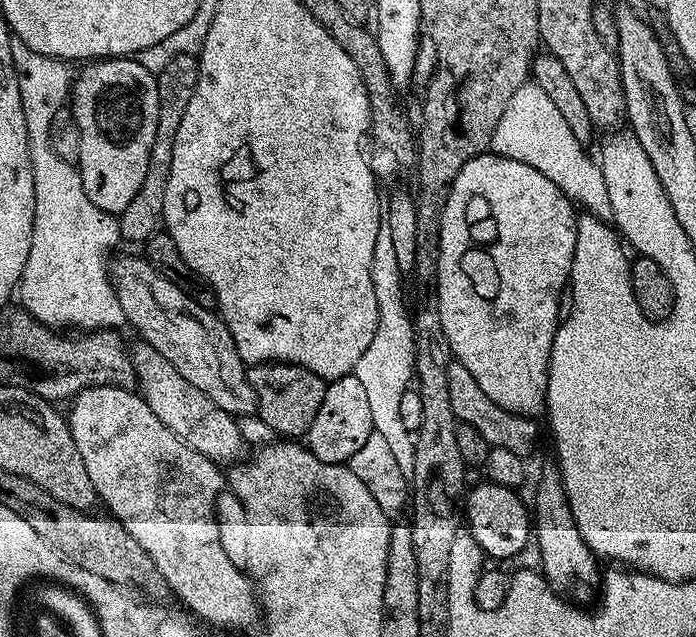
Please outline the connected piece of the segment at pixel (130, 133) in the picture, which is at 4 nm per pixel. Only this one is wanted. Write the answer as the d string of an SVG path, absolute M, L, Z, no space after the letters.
M109 58L94 60L83 65L73 79L70 91L70 107L80 127L80 177L84 193L98 206L98 210L118 214L130 206L142 178L146 178L146 166L150 162L150 150L154 146L154 134L158 130L158 86L156 76L140 66L135 58Z

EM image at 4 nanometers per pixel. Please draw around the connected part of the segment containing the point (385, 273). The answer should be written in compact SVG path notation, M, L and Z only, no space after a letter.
M382 230L378 234L378 242L374 246L374 262L372 263L372 281L374 282L374 298L378 298L378 330L374 334L370 346L362 358L358 358L358 366L354 375L362 382L366 399L370 405L370 418L375 432L386 438L395 461L405 474L414 470L414 454L416 441L413 433L408 433L404 425L404 395L408 392L408 384L413 383L416 367L416 334L410 310L404 306L404 286L400 282L402 273L398 270L398 258L394 254L394 246L390 243L390 234Z

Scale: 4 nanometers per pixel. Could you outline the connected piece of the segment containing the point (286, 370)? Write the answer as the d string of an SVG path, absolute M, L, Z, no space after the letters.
M254 364L247 369L248 382L256 395L255 415L272 432L277 432L280 438L307 437L310 426L314 422L314 414L318 414L318 406L322 406L322 398L326 398L328 384L318 374L306 370L301 364Z

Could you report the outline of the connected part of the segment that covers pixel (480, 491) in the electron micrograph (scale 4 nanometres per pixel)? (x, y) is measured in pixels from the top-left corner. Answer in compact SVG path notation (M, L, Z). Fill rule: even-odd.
M483 482L476 489L469 491L466 496L466 504L468 500L468 516L466 512L466 528L470 531L470 539L480 545L481 553L485 557L493 556L493 561L504 562L500 560L508 560L511 556L516 556L524 547L529 547L530 541L534 536L534 524L530 519L530 508L520 501L520 492L515 488L507 488L501 484L491 482Z

